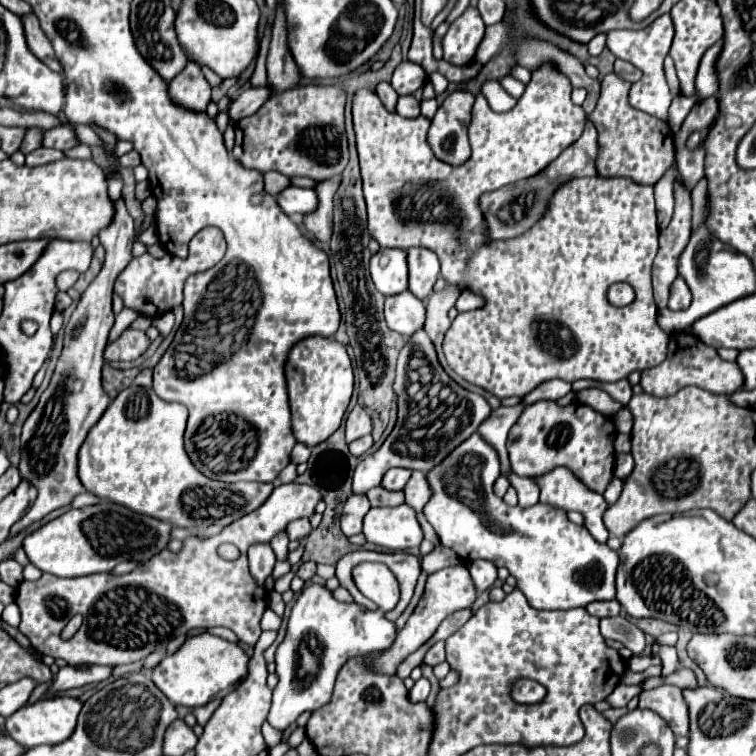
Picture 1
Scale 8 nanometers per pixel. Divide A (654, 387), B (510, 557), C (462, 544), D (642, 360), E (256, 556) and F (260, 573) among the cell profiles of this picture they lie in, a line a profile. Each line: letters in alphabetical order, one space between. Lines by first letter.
A
B C
D
E F

